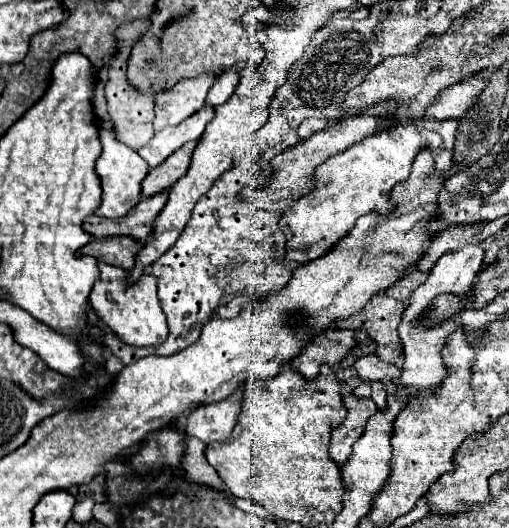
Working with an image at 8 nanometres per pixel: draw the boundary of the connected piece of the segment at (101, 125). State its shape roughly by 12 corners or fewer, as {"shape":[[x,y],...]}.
{"shape":[[94,118],[102,156],[102,218],[122,218],[140,202],[150,166]]}

